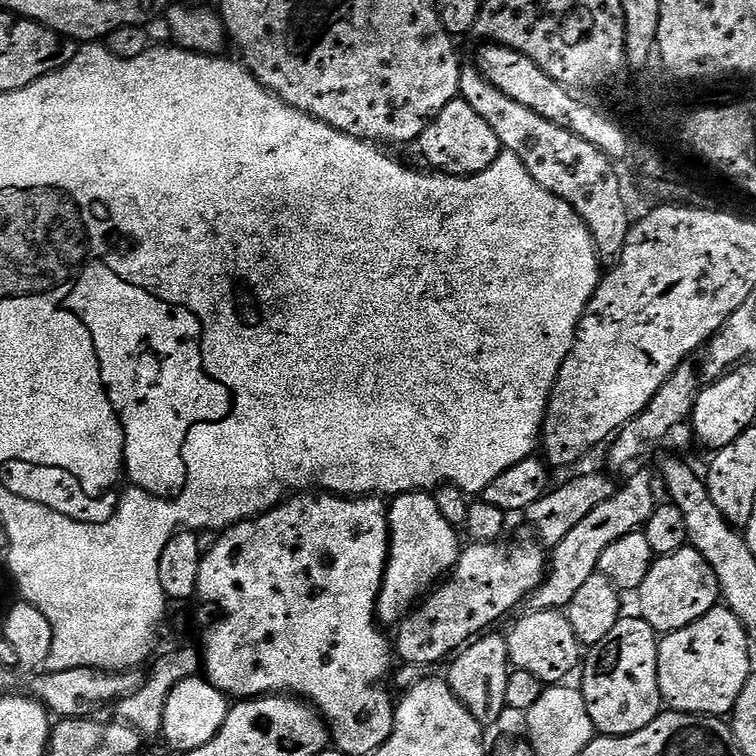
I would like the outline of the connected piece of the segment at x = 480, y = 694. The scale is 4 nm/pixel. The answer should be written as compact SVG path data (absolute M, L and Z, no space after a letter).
M481 634L475 640L464 645L447 665L446 679L450 690L474 714L474 718L482 726L496 724L503 718L508 708L506 702L506 682L510 671L508 658L508 642L503 635Z

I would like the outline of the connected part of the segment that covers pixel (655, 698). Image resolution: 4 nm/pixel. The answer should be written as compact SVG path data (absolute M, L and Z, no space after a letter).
M625 615L602 638L602 642L591 645L589 654L582 664L584 684L582 691L586 698L586 710L590 710L590 722L593 729L602 736L629 736L654 722L662 711L660 687L658 686L658 634L639 615Z

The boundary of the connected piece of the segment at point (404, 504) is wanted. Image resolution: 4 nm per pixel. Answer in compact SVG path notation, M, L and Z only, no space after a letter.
M429 491L403 492L393 497L389 503L388 529L388 560L380 584L376 614L377 621L390 628L399 625L415 604L455 567L462 543L457 527L443 518L435 495Z

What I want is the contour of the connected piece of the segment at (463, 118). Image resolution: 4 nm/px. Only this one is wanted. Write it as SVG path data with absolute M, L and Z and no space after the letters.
M462 99L451 100L438 115L422 130L418 141L420 152L429 169L445 172L448 176L473 176L486 170L502 155L498 134Z

